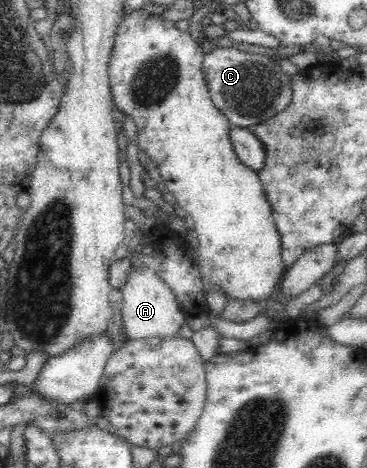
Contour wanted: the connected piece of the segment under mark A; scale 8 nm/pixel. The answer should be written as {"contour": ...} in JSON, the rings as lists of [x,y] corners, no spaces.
{"contour":[[[137,268],[131,270],[127,283],[120,289],[123,299],[121,302],[121,323],[122,323],[122,337],[125,341],[133,341],[145,338],[174,338],[179,336],[179,331],[185,324],[183,312],[181,312],[180,305],[177,303],[177,298],[173,291],[161,280],[159,276],[149,268]]]}

